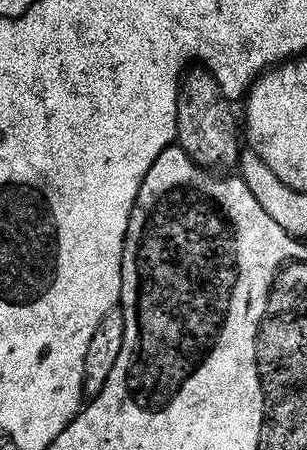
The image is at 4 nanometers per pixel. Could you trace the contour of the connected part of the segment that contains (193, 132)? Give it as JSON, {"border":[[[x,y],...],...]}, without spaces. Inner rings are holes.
{"border":[[[207,71],[189,72],[183,78],[178,99],[178,127],[176,141],[179,148],[209,171],[232,171],[240,164],[242,125],[233,102],[226,99],[224,88]]]}

